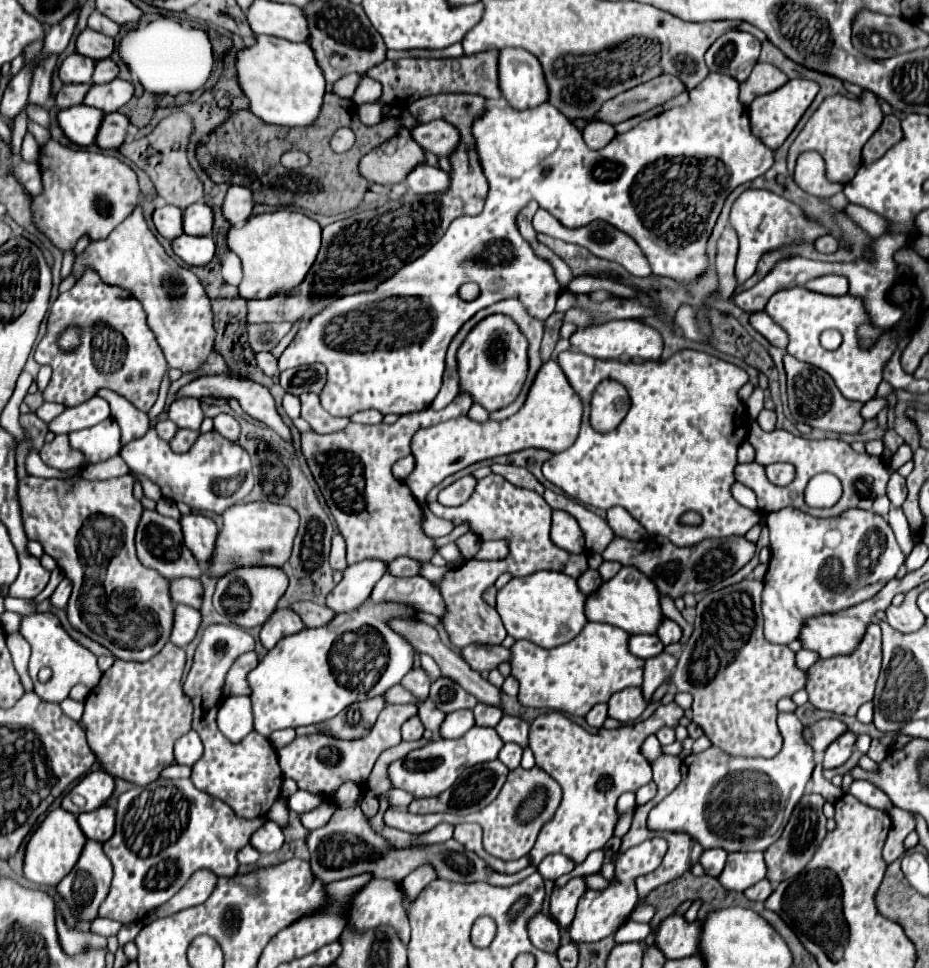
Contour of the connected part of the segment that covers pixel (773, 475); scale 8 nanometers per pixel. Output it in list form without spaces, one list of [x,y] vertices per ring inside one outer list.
[[[772,463],[772,465],[766,465],[766,477],[774,483],[774,485],[788,485],[796,475],[796,469],[794,465],[790,463]]]

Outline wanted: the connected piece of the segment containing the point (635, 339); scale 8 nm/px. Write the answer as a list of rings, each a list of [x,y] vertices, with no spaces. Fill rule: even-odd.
[[[612,319],[594,327],[579,328],[569,339],[573,349],[596,359],[636,359],[636,361],[658,361],[662,355],[662,337],[652,327],[636,319]]]

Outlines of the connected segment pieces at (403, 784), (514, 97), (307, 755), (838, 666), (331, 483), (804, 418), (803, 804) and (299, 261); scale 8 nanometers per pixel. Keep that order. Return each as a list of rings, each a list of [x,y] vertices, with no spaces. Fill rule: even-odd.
[[[472,727],[460,739],[436,739],[430,741],[426,747],[410,751],[404,759],[398,759],[390,765],[390,781],[394,787],[410,791],[416,799],[418,797],[434,797],[446,791],[464,771],[464,767],[472,767],[478,763],[486,763],[498,757],[502,749],[502,739],[498,737],[496,729],[492,727]]]
[[[502,49],[498,55],[498,87],[514,109],[532,109],[546,101],[542,65],[524,49]]]
[[[386,705],[382,709],[382,713],[378,715],[378,721],[374,723],[372,731],[360,739],[346,741],[346,739],[336,739],[326,733],[296,737],[292,743],[278,749],[280,769],[282,769],[284,777],[296,781],[298,789],[320,795],[322,799],[334,803],[336,791],[342,783],[352,781],[358,787],[366,785],[366,779],[368,779],[376,759],[380,757],[380,753],[390,747],[396,747],[402,741],[400,727],[414,715],[416,715],[416,705]]]
[[[870,623],[861,643],[850,655],[820,659],[806,671],[806,691],[808,691],[810,703],[816,709],[824,709],[824,711],[832,711],[848,717],[855,716],[862,704],[873,699],[881,667],[880,629],[876,623]]]
[[[460,391],[444,409],[424,409],[402,415],[392,425],[348,423],[346,429],[338,433],[320,435],[310,431],[300,435],[300,453],[306,457],[314,481],[346,541],[348,565],[370,557],[386,563],[398,557],[410,557],[416,561],[432,559],[436,549],[434,541],[422,531],[422,509],[414,501],[410,489],[392,477],[392,465],[394,461],[410,455],[410,439],[418,429],[467,415],[472,403],[470,393]]]
[[[790,355],[784,357],[784,367],[788,375],[788,409],[794,421],[806,423],[814,429],[834,431],[834,433],[858,433],[860,431],[860,427],[864,425],[864,419],[860,417],[862,403],[846,401],[826,371],[810,363],[802,363]]]
[[[806,793],[802,801],[796,805],[796,809],[792,811],[792,817],[784,827],[780,839],[774,845],[770,845],[770,849],[764,851],[764,861],[768,867],[766,879],[772,885],[778,885],[786,877],[798,875],[806,867],[806,863],[812,859],[816,847],[822,843],[822,837],[826,835],[826,817],[822,813],[822,805],[824,805],[824,799],[820,795]]]
[[[280,209],[250,217],[242,227],[230,227],[226,241],[242,261],[242,281],[238,285],[242,299],[266,299],[274,293],[294,289],[306,277],[320,249],[322,227],[304,213]]]

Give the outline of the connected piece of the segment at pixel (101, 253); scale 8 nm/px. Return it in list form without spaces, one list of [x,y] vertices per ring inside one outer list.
[[[136,207],[106,241],[94,241],[76,255],[72,275],[80,279],[86,269],[94,269],[102,283],[126,289],[142,303],[148,315],[148,327],[156,335],[168,367],[192,373],[208,359],[216,339],[210,299],[198,277],[166,255],[154,233],[148,229],[140,207]]]

